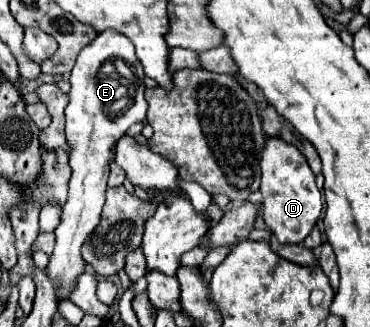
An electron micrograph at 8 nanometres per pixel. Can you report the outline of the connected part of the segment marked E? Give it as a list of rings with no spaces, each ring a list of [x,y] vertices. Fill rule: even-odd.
[[[116,31],[98,33],[98,37],[80,51],[76,65],[70,75],[70,103],[66,107],[66,141],[70,153],[70,193],[62,207],[60,223],[56,227],[56,245],[46,265],[46,275],[52,279],[58,301],[70,299],[76,279],[84,273],[86,261],[80,255],[80,247],[86,237],[98,227],[100,213],[104,205],[106,181],[110,163],[114,161],[116,141],[134,125],[146,119],[146,99],[144,99],[144,69],[136,59],[134,45],[128,37]],[[126,63],[126,71],[118,71],[114,65]]]

